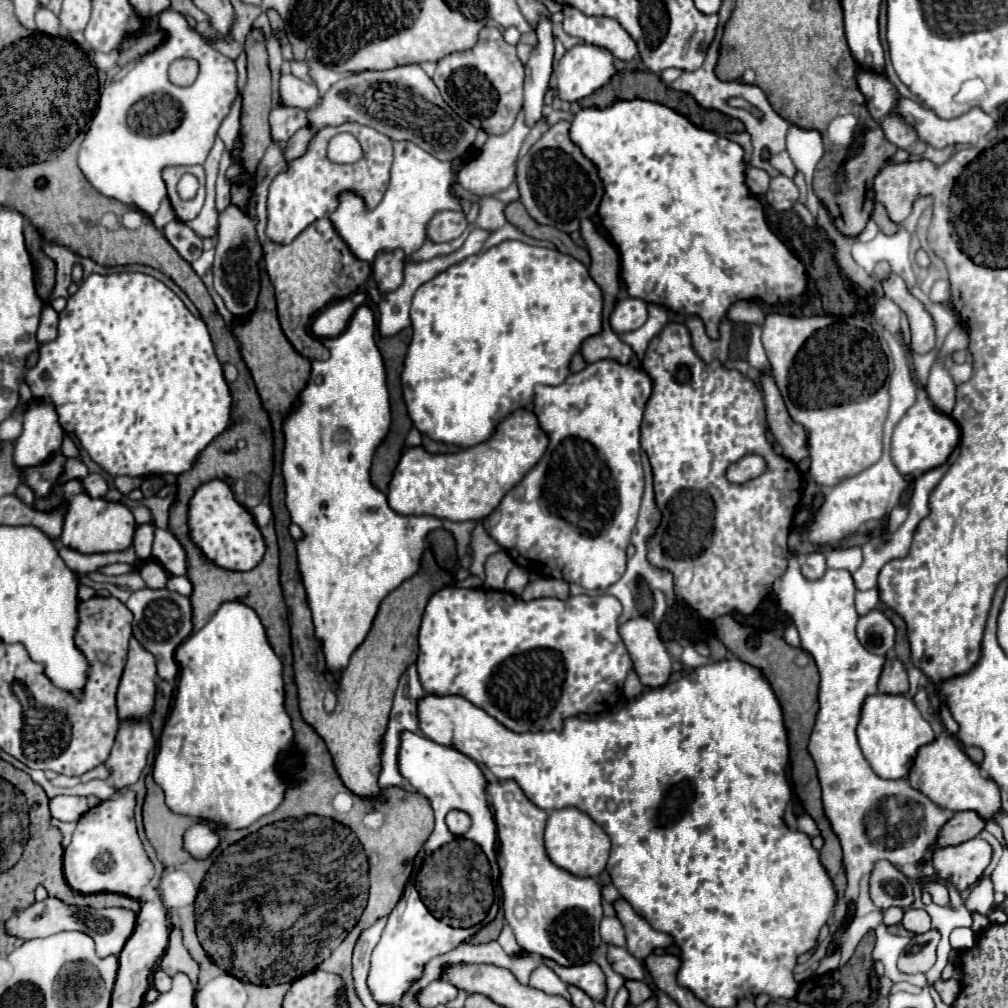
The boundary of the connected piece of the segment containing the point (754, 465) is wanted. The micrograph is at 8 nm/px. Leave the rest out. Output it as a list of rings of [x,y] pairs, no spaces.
[[[745,455],[743,459],[731,463],[731,465],[727,467],[725,475],[729,482],[741,484],[749,479],[758,477],[766,468],[766,463],[759,455]]]

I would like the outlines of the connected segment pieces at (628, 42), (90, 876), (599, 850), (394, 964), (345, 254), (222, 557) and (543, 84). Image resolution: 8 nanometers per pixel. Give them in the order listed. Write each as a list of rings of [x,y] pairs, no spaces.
[[[565,5],[563,7],[563,29],[565,33],[583,39],[585,43],[605,47],[613,53],[615,59],[631,61],[639,51],[631,35],[619,25],[619,21],[609,17],[587,17],[579,9]]]
[[[125,791],[89,809],[77,821],[73,839],[63,855],[63,871],[69,887],[77,893],[121,893],[141,897],[143,887],[153,877],[153,865],[141,845],[133,819],[135,793]]]
[[[565,807],[565,809],[555,809],[549,813],[547,827],[545,827],[545,849],[549,859],[557,867],[577,877],[597,877],[607,865],[611,841],[607,833],[587,813],[575,807]]]
[[[407,887],[403,901],[399,905],[401,907],[389,915],[389,921],[383,929],[381,941],[377,943],[377,947],[371,955],[371,971],[369,971],[369,979],[367,979],[367,985],[369,985],[375,1001],[391,1003],[393,1007],[399,1005],[399,999],[409,989],[409,985],[421,977],[423,965],[431,957],[443,955],[443,953],[455,949],[459,943],[463,943],[465,939],[469,939],[471,935],[477,933],[481,927],[490,923],[500,909],[500,902],[494,902],[491,911],[481,923],[475,927],[455,929],[447,927],[447,923],[439,923],[439,919],[433,917],[413,887]]]
[[[329,217],[317,219],[301,235],[297,235],[289,245],[275,241],[263,243],[263,261],[269,273],[271,285],[277,299],[277,315],[283,333],[289,343],[307,359],[327,359],[329,351],[323,347],[321,339],[315,339],[309,325],[319,309],[345,299],[359,291],[371,277],[371,265],[353,255],[347,243],[341,239]]]
[[[221,479],[203,483],[203,487],[199,487],[199,491],[191,497],[189,531],[191,541],[203,551],[207,561],[227,571],[251,571],[265,555],[265,541],[255,517],[241,503],[237,503],[231,487]]]
[[[539,15],[537,27],[537,45],[533,47],[533,53],[525,65],[525,119],[527,125],[533,127],[539,117],[541,117],[541,109],[543,109],[543,95],[549,87],[549,77],[551,77],[551,65],[553,65],[553,31],[551,31],[551,19],[547,19],[545,15]]]

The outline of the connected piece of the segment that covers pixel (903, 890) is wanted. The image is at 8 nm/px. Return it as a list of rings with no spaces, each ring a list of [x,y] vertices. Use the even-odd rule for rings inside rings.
[[[887,859],[875,863],[869,875],[869,895],[879,909],[901,907],[905,909],[913,901],[913,891],[907,877]]]

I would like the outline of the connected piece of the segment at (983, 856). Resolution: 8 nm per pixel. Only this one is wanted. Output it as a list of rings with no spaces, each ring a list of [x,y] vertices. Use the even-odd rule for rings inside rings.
[[[981,837],[969,839],[953,847],[937,847],[933,851],[935,877],[949,881],[957,891],[971,887],[991,861],[991,845]]]

